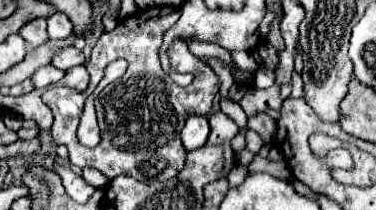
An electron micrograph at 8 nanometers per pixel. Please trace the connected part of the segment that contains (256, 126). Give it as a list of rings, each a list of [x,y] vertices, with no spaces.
[[[257,113],[253,117],[247,119],[247,127],[257,131],[265,143],[271,143],[273,141],[273,135],[275,135],[275,119],[269,117],[267,113]]]

